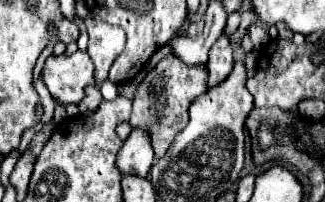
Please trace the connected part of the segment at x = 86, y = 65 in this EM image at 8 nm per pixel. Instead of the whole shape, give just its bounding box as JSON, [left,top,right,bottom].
[41,51,93,103]

